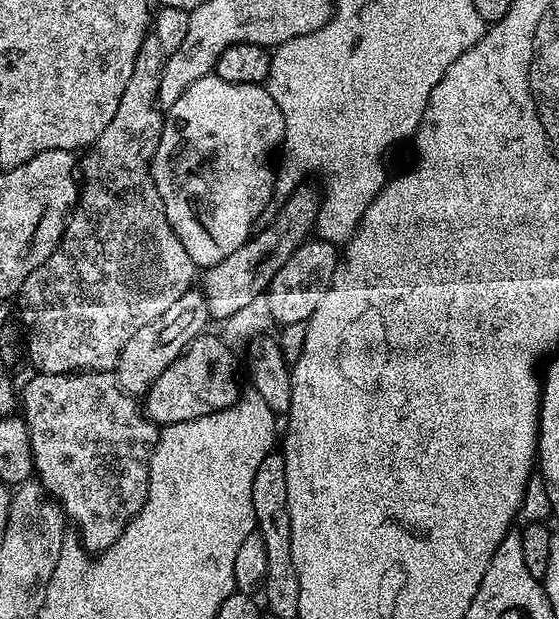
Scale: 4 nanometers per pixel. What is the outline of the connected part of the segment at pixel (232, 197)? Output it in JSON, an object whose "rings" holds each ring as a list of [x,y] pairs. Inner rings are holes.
{"rings":[[[212,74],[193,82],[193,86],[189,86],[189,90],[185,90],[185,94],[181,94],[181,98],[177,98],[177,102],[173,102],[173,106],[166,109],[161,130],[161,142],[157,146],[157,154],[151,163],[151,173],[153,182],[157,186],[157,194],[161,194],[161,202],[165,206],[169,226],[173,226],[181,246],[185,246],[185,254],[189,254],[189,258],[193,258],[196,269],[212,268],[217,262],[221,262],[221,258],[229,258],[229,254],[233,254],[233,250],[237,250],[237,246],[241,246],[246,240],[251,239],[253,229],[256,227],[254,224],[258,222],[259,215],[266,210],[267,203],[271,200],[271,191],[276,191],[277,188],[277,172],[274,167],[271,169],[271,155],[280,151],[282,143],[283,115],[281,110],[277,106],[277,102],[273,102],[273,98],[267,93],[266,87],[258,84],[225,82],[220,76]]]}

